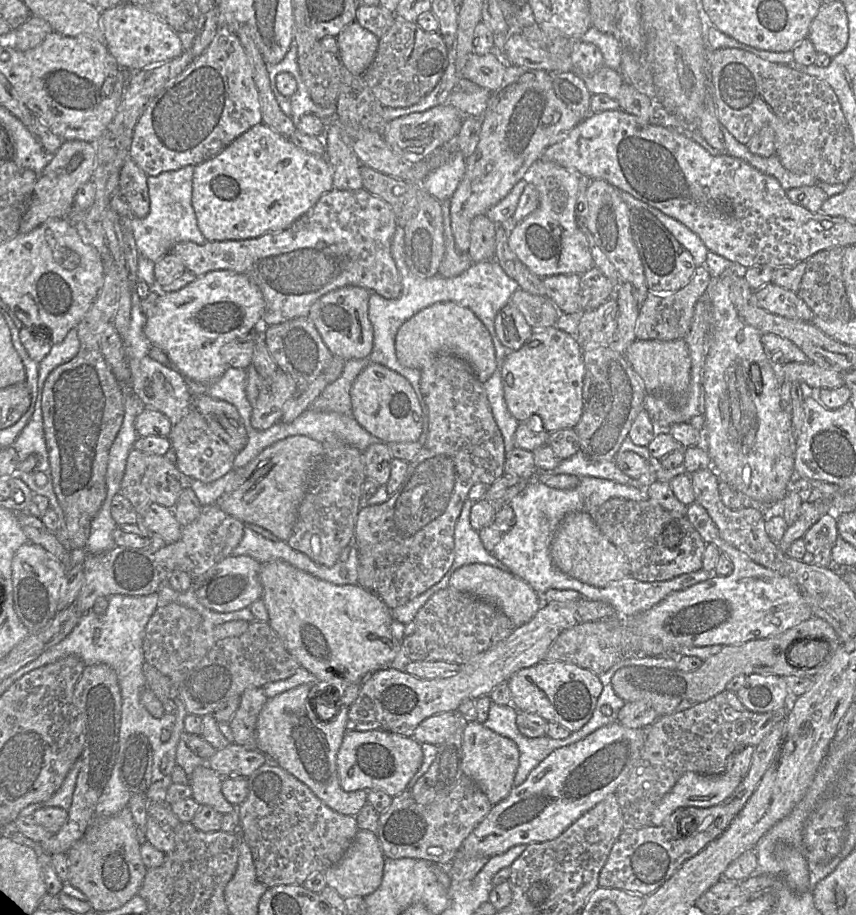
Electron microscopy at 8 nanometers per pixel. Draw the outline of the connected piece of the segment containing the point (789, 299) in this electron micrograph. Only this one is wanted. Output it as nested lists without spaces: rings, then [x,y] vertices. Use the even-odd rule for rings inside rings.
[[[772,282],[754,291],[760,308],[774,315],[811,322],[815,317],[812,310],[796,293],[784,289]]]

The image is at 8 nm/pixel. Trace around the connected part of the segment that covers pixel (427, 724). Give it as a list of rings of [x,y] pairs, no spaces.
[[[457,711],[431,716],[417,726],[412,738],[420,744],[429,743],[439,746],[456,730],[458,717]]]

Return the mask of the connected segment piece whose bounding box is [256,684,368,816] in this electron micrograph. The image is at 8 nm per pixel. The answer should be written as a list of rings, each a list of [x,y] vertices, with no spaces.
[[[301,684],[268,698],[258,717],[256,749],[266,755],[269,761],[273,761],[308,786],[329,808],[343,815],[356,816],[368,802],[368,792],[344,791],[340,785],[336,762],[347,731],[350,707],[337,707],[334,715],[331,715],[333,709],[327,710],[328,704],[332,704],[328,703],[328,691],[314,697],[311,703],[308,697],[311,687],[310,684]]]

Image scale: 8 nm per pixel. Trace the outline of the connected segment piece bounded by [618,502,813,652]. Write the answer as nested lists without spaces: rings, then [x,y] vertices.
[[[697,502],[688,506],[686,516],[705,543],[713,543],[733,564],[728,576],[712,576],[687,589],[670,593],[649,610],[619,622],[641,639],[660,643],[666,652],[680,647],[740,645],[777,636],[812,617],[808,604],[797,587],[776,571],[752,561],[746,554],[725,542],[704,507]]]

